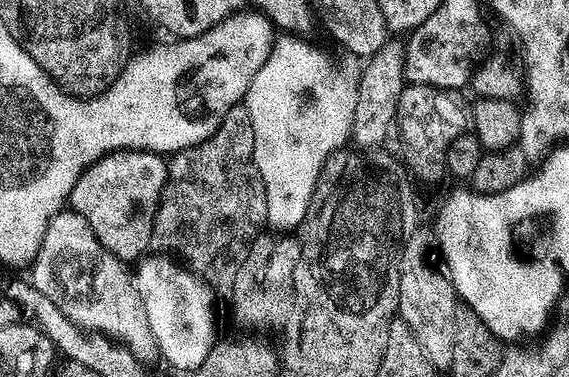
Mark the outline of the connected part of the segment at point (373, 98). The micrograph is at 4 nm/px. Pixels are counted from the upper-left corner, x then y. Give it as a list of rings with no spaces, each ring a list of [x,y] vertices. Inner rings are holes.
[[[387,43],[376,54],[372,55],[367,63],[364,73],[360,77],[354,100],[352,129],[350,130],[351,144],[357,150],[365,145],[384,143],[388,131],[392,129],[397,118],[399,98],[406,86],[404,77],[404,48],[401,44]]]

